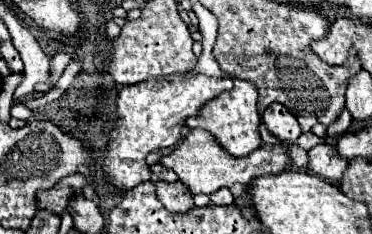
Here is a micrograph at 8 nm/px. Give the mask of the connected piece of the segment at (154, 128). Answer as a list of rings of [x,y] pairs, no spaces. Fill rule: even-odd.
[[[175,73],[169,77],[147,79],[137,85],[125,85],[117,97],[117,127],[109,141],[109,153],[105,155],[103,169],[109,173],[109,181],[119,189],[133,189],[135,185],[149,181],[151,173],[145,163],[147,153],[171,147],[181,139],[181,131],[189,117],[199,115],[201,107],[233,87],[231,77],[207,77],[197,73]]]

